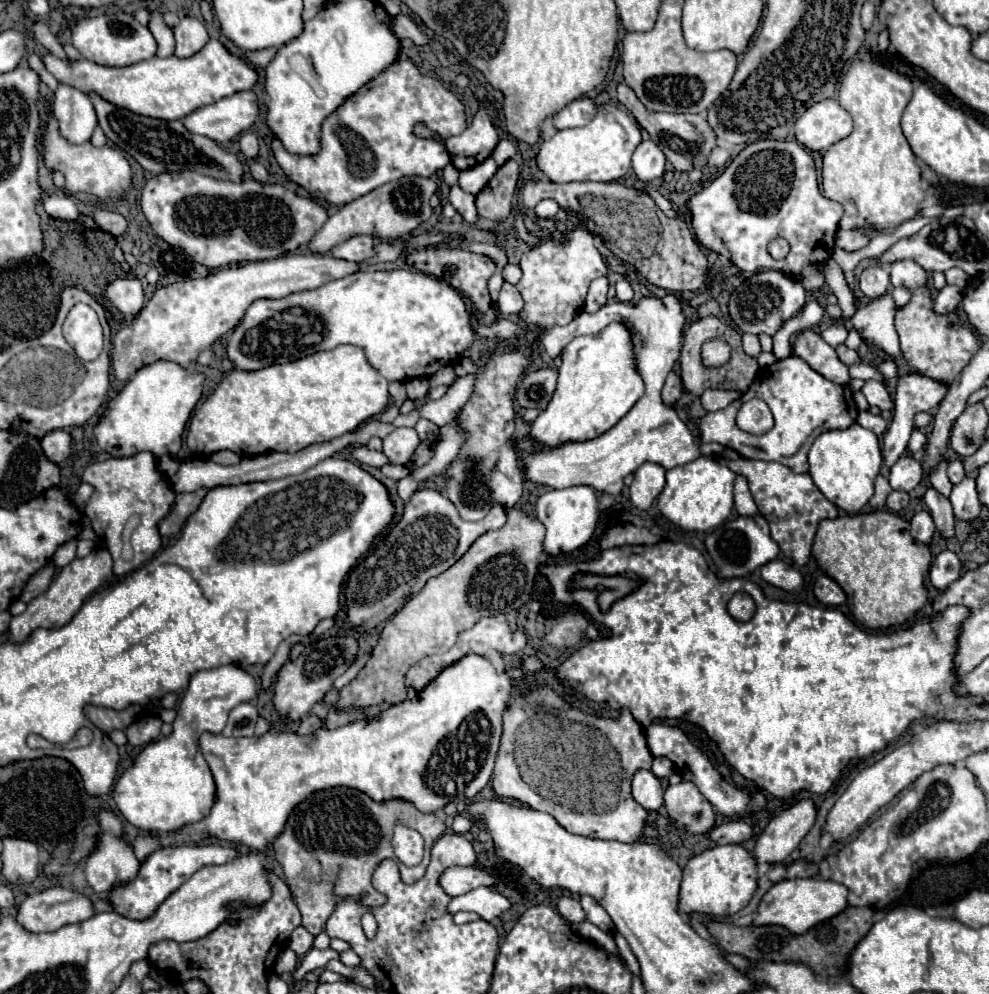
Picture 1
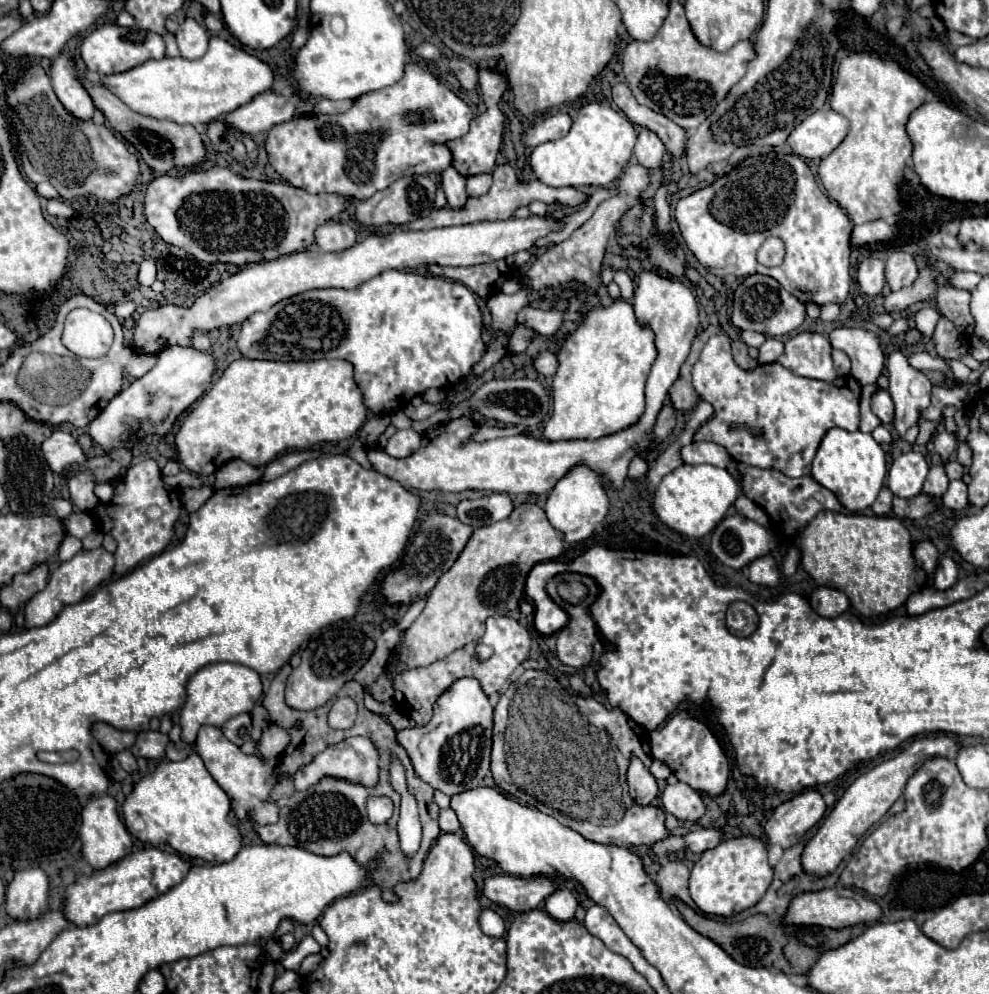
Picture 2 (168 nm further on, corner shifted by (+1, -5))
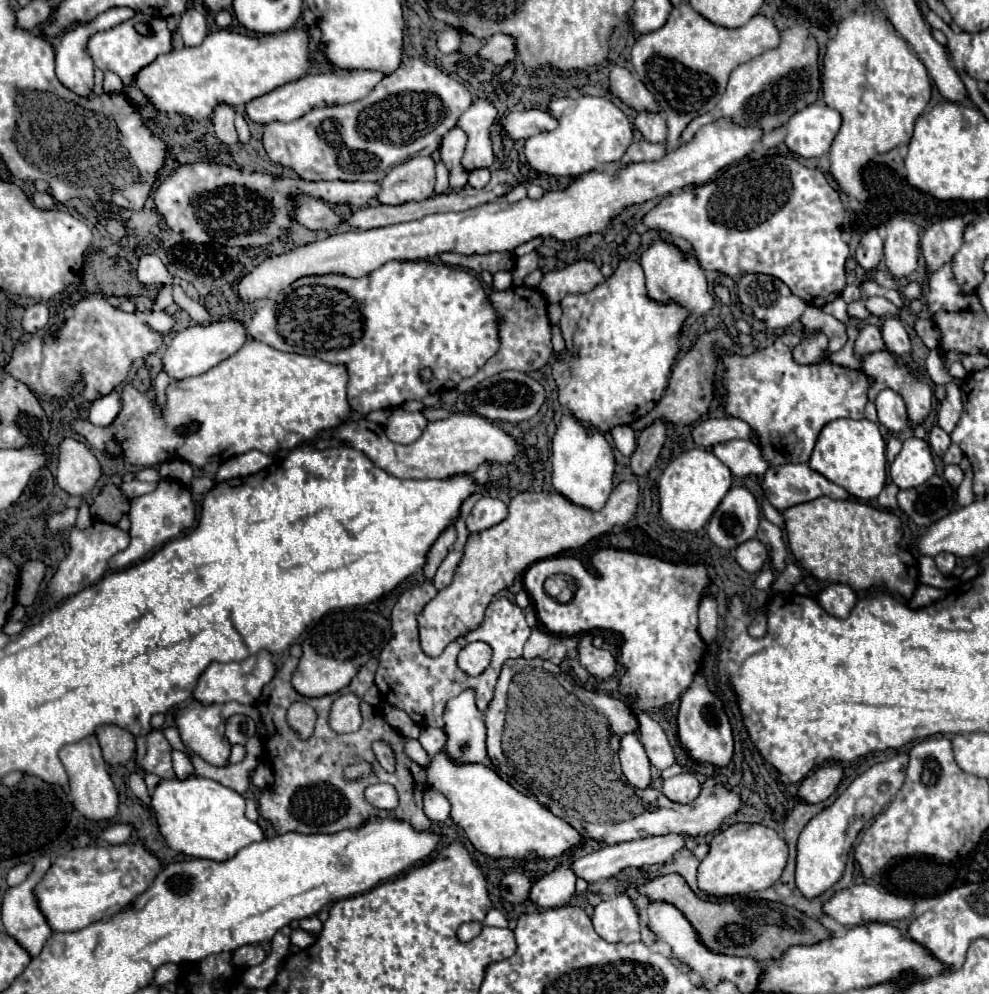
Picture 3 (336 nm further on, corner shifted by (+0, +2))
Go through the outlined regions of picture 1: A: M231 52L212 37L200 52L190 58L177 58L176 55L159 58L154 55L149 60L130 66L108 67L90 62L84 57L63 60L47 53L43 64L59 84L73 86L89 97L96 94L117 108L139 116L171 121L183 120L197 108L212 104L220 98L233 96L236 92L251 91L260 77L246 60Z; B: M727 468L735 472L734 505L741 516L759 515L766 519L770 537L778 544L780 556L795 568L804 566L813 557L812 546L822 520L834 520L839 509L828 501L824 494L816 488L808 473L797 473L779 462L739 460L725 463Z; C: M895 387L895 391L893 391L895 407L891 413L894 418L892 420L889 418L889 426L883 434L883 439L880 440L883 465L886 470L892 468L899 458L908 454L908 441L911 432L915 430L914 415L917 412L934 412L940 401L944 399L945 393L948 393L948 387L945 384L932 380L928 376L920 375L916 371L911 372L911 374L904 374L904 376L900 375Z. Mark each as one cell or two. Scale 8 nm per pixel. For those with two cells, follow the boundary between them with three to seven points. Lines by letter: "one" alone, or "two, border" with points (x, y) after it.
A: one
B: two, border (737, 475), (741, 474), (747, 481), (757, 514)
C: one

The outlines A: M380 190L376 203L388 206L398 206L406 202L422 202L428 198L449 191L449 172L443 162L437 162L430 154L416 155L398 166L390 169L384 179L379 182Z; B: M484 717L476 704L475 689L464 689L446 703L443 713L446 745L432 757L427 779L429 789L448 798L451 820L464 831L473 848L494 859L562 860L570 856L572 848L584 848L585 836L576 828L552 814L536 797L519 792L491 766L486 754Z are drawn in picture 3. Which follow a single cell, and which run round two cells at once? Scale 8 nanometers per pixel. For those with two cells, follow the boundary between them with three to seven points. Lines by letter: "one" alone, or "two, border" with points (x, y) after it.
A: two, border (435, 164), (435, 179), (435, 194)
B: two, border (443, 751), (452, 762), (457, 764), (484, 762), (490, 766)

